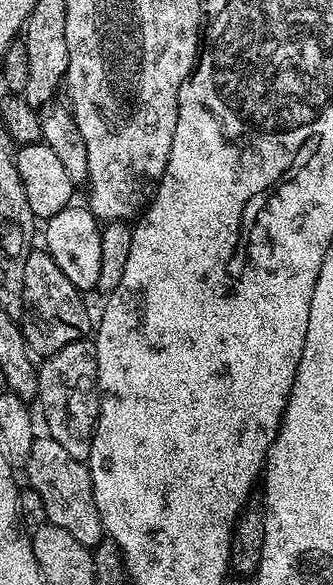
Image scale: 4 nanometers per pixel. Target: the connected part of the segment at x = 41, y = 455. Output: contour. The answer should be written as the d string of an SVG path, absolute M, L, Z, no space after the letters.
M41 435L33 440L31 455L23 467L23 473L27 475L28 486L42 496L48 524L62 528L90 549L104 538L102 520L99 519L93 485L90 483L90 471L84 462L74 459L48 435Z

